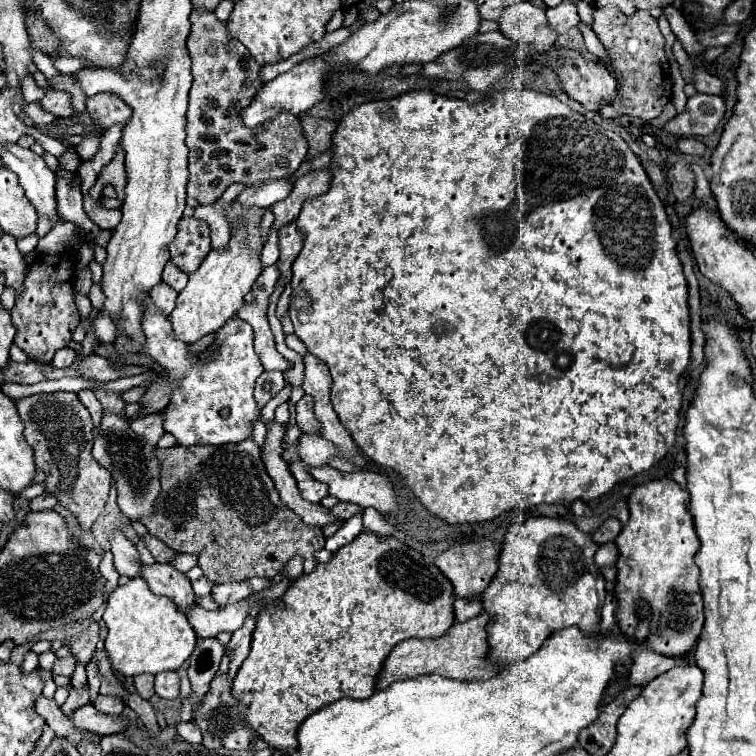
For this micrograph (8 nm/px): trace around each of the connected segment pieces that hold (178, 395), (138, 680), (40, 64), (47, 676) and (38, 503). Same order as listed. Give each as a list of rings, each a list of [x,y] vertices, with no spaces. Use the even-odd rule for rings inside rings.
[[[145,300],[145,316],[143,316],[143,332],[147,336],[147,344],[143,346],[143,352],[149,354],[157,364],[161,364],[165,368],[165,374],[161,374],[157,380],[161,380],[163,376],[169,378],[173,388],[173,396],[171,396],[171,404],[165,408],[163,412],[163,420],[165,420],[165,430],[171,432],[179,444],[183,446],[191,446],[191,444],[229,444],[229,442],[243,442],[251,436],[253,432],[253,424],[259,418],[259,406],[253,398],[253,388],[255,388],[255,380],[259,378],[259,374],[263,372],[263,366],[259,362],[259,356],[253,350],[253,328],[241,320],[241,318],[233,318],[231,322],[227,322],[227,326],[223,326],[223,330],[217,332],[217,342],[219,342],[219,350],[215,354],[213,360],[199,360],[199,358],[191,358],[191,354],[187,352],[187,344],[179,342],[171,330],[171,322],[169,318],[163,318],[163,314],[159,314],[159,310],[155,310],[151,306],[151,300]]]
[[[139,674],[139,676],[133,678],[137,692],[139,692],[141,698],[145,698],[145,700],[149,700],[149,698],[155,694],[155,690],[153,690],[153,678],[155,678],[153,674]]]
[[[31,50],[31,60],[33,60],[33,64],[35,64],[47,78],[53,78],[53,76],[59,74],[59,72],[55,70],[55,66],[53,66],[51,56],[47,56],[47,54],[39,52],[39,50]]]
[[[41,668],[39,669],[41,670],[41,677],[43,678],[43,681],[44,681],[44,688],[43,688],[42,694],[46,698],[51,699],[53,698],[53,695],[57,689],[57,685],[55,684],[52,678],[52,672],[43,670]]]
[[[41,494],[37,498],[31,500],[31,510],[47,510],[47,508],[55,508],[59,504],[59,500],[53,494]]]

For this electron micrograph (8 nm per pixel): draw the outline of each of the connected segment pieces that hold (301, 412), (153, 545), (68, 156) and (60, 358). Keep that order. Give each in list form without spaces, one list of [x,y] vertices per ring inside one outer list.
[[[307,394],[297,402],[297,426],[301,428],[303,434],[319,434],[321,432],[319,420],[313,414],[313,398]]]
[[[145,536],[143,540],[145,540],[145,544],[147,544],[147,550],[153,554],[155,562],[171,562],[177,555],[171,548],[167,548],[161,540],[157,540],[155,536]]]
[[[67,150],[67,152],[59,158],[59,162],[61,162],[61,166],[63,166],[65,170],[69,170],[69,172],[77,172],[77,168],[79,168],[79,164],[81,164],[79,156],[77,156],[73,150]]]
[[[62,348],[55,353],[51,365],[55,368],[63,369],[71,366],[77,360],[77,352],[71,348]]]

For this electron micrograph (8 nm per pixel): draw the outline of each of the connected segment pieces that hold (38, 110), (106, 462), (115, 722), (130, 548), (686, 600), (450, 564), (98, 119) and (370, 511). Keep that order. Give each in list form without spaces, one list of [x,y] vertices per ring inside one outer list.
[[[31,102],[31,104],[25,104],[23,106],[23,112],[33,120],[35,126],[47,126],[47,124],[53,124],[57,120],[57,116],[53,116],[51,112],[43,110],[37,102]]]
[[[105,412],[101,418],[101,424],[93,428],[95,442],[93,442],[93,458],[111,472],[115,478],[115,488],[117,488],[117,504],[121,512],[129,520],[139,520],[145,516],[151,516],[155,510],[155,500],[161,490],[159,482],[159,468],[161,460],[155,456],[153,444],[145,442],[141,436],[137,436],[131,430],[131,422],[123,418],[121,414]]]
[[[85,704],[75,710],[71,716],[75,726],[79,730],[89,730],[99,736],[109,736],[109,734],[121,734],[127,730],[129,722],[123,716],[105,716],[103,712],[95,710],[93,704]]]
[[[115,528],[109,532],[109,544],[111,544],[111,552],[115,556],[117,572],[125,574],[129,578],[135,578],[141,570],[139,552],[135,550],[135,546],[125,538],[123,532],[119,532]]]
[[[657,478],[637,486],[631,492],[627,504],[631,516],[615,540],[619,548],[617,586],[615,586],[615,596],[619,600],[615,618],[619,622],[619,628],[625,634],[633,634],[637,626],[635,610],[641,604],[641,600],[645,600],[653,608],[653,626],[655,634],[659,636],[659,640],[649,640],[645,642],[645,646],[651,650],[659,650],[659,654],[683,654],[683,650],[693,650],[705,618],[703,618],[703,600],[697,584],[699,568],[693,562],[693,556],[699,550],[699,538],[695,532],[693,516],[689,512],[689,492],[681,488],[673,478]]]
[[[477,540],[477,542],[467,542],[467,544],[455,544],[455,546],[451,546],[449,550],[445,550],[443,554],[439,554],[435,558],[435,566],[451,580],[455,596],[471,598],[471,596],[479,596],[489,586],[493,576],[497,574],[499,554],[501,554],[501,546],[491,542],[491,540]]]
[[[95,94],[91,98],[87,98],[87,110],[93,118],[93,122],[97,126],[101,126],[103,130],[107,130],[113,124],[127,124],[131,118],[131,106],[125,104],[125,100],[121,100],[115,94]]]
[[[367,508],[363,514],[363,526],[369,532],[375,532],[377,536],[393,536],[397,530],[391,526],[375,508]]]

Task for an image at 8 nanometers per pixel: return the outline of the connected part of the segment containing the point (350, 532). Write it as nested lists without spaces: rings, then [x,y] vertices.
[[[357,514],[357,516],[353,516],[351,520],[347,520],[331,538],[327,538],[325,548],[333,554],[333,552],[337,552],[341,546],[349,544],[361,530],[363,530],[363,526],[361,526],[361,514]]]

